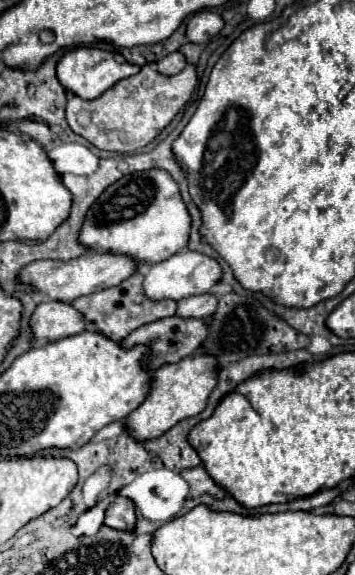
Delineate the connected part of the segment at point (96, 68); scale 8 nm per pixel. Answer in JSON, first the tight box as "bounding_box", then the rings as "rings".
{"bounding_box":[56,48,140,100],"rings":[[[74,48],[70,52],[66,52],[58,64],[56,64],[56,74],[58,74],[58,80],[60,84],[74,92],[76,96],[80,98],[86,98],[86,100],[94,100],[98,96],[102,96],[110,86],[114,86],[118,80],[122,78],[128,78],[128,76],[134,76],[140,72],[140,66],[136,64],[128,64],[128,62],[116,62],[112,58],[110,52],[104,52],[104,50],[98,50],[98,48]]]}

